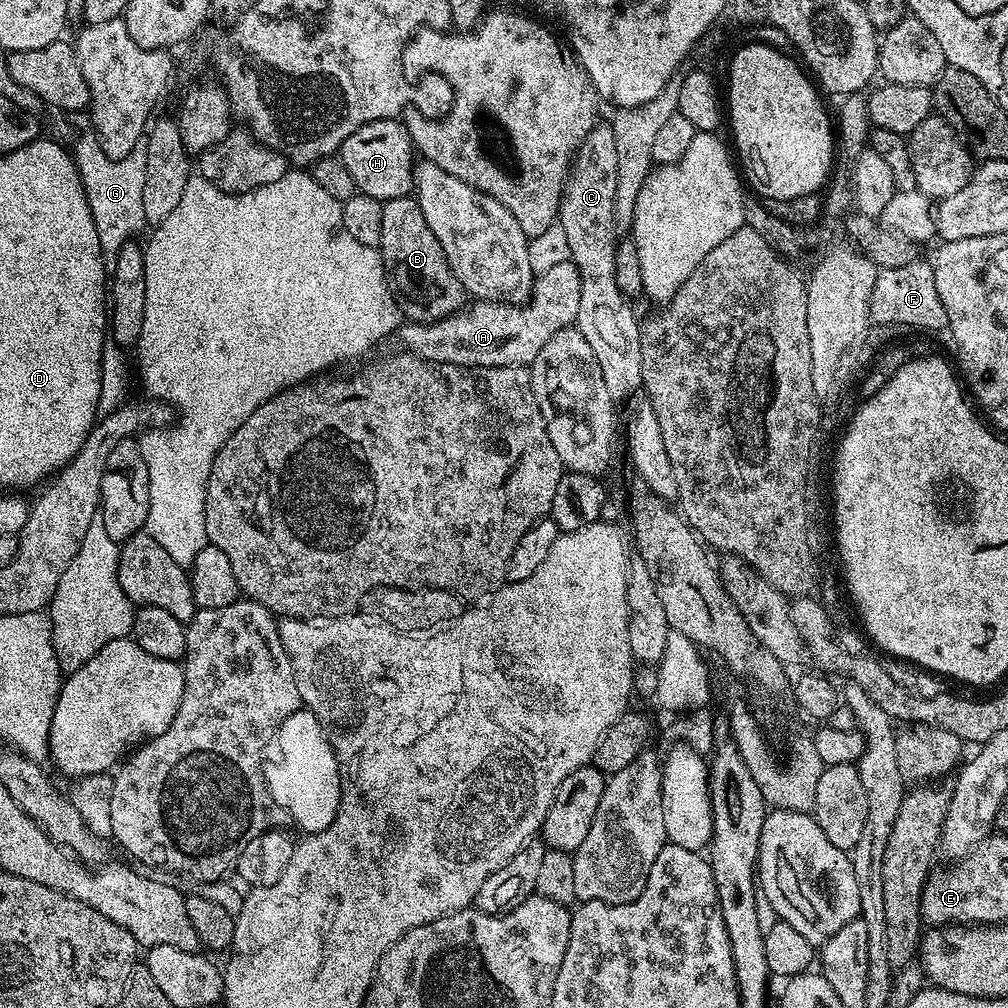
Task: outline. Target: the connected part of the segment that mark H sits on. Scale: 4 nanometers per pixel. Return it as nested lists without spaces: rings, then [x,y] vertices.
[[[399,119],[375,120],[358,126],[346,142],[342,142],[338,159],[350,172],[350,178],[357,189],[365,196],[373,196],[381,202],[402,198],[413,191],[412,173],[414,171],[414,145],[408,127]]]

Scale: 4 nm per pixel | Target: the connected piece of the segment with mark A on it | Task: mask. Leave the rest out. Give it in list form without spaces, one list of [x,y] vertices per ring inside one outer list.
[[[569,262],[550,266],[550,270],[539,273],[532,285],[532,296],[523,305],[494,303],[487,300],[473,301],[453,316],[435,320],[429,324],[405,323],[399,329],[401,349],[407,350],[414,356],[421,356],[430,362],[457,364],[458,366],[520,366],[529,367],[538,352],[546,346],[546,342],[562,329],[571,327],[577,318],[579,299],[582,298],[582,277],[575,264]]]

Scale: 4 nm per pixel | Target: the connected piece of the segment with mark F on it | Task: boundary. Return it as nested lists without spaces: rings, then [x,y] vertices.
[[[926,259],[911,260],[906,266],[882,268],[876,273],[874,288],[869,300],[869,321],[873,324],[901,323],[912,330],[925,328],[928,332],[943,329],[948,323],[942,298],[934,287],[934,270]]]

